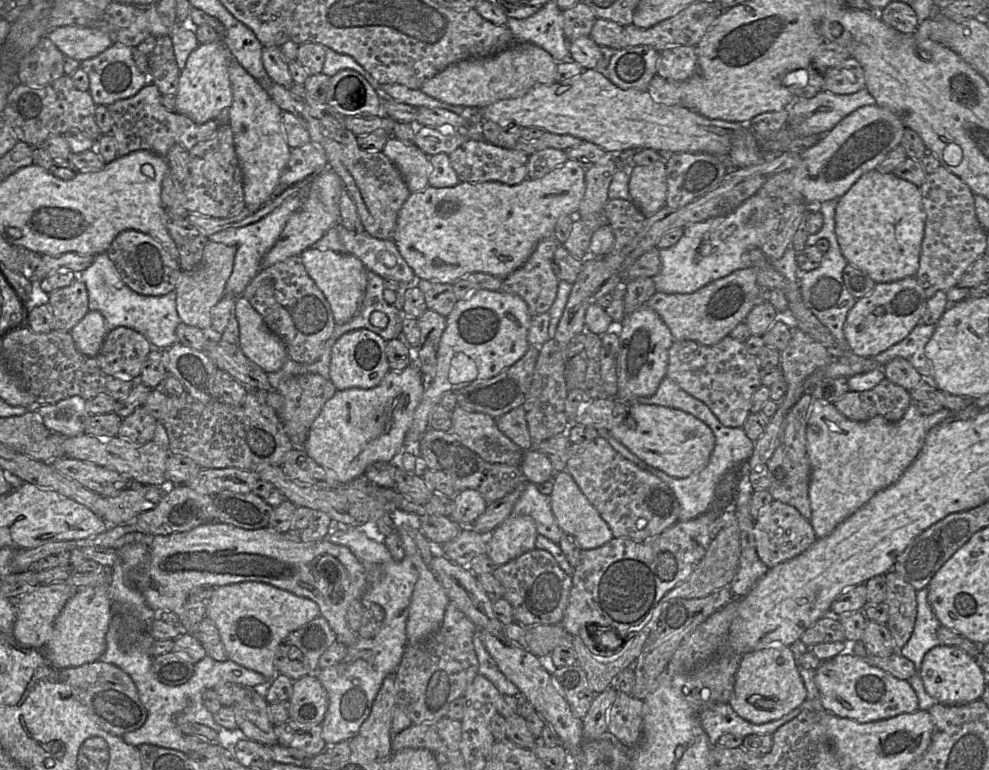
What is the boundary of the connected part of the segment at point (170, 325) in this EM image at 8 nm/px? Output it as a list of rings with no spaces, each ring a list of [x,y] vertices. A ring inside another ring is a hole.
[[[106,253],[94,256],[93,263],[77,276],[88,291],[90,311],[99,311],[107,330],[128,327],[141,333],[156,349],[166,349],[178,342],[176,328],[181,322],[176,309],[176,288],[162,296],[146,296],[131,290],[122,280],[114,263]]]

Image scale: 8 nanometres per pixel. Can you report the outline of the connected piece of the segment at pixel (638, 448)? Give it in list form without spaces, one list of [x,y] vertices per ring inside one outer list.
[[[637,402],[631,405],[629,414],[636,422],[634,429],[624,422],[608,433],[649,466],[675,478],[687,478],[708,464],[715,437],[695,416],[676,408]]]

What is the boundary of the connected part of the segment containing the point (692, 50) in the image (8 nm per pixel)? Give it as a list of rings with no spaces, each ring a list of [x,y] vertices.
[[[676,46],[660,52],[656,75],[668,81],[683,82],[696,70],[696,47]]]

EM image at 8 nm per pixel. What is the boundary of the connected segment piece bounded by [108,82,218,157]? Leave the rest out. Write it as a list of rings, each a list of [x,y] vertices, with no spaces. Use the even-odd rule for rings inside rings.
[[[148,82],[134,96],[117,100],[108,106],[111,118],[111,134],[117,143],[118,156],[124,156],[137,150],[147,150],[166,157],[168,151],[176,144],[189,151],[197,143],[210,139],[218,129],[215,120],[197,124],[189,117],[168,111],[161,103],[158,88]]]

